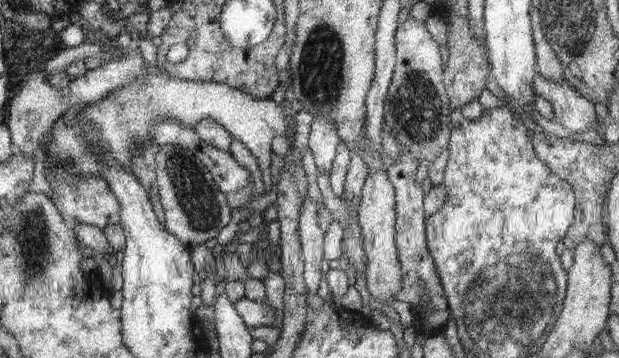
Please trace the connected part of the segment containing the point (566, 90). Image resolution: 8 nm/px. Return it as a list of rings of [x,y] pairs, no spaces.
[[[542,74],[535,76],[535,96],[545,98],[553,108],[553,121],[572,133],[582,133],[592,128],[596,121],[595,105],[584,98],[567,81],[551,81]]]

